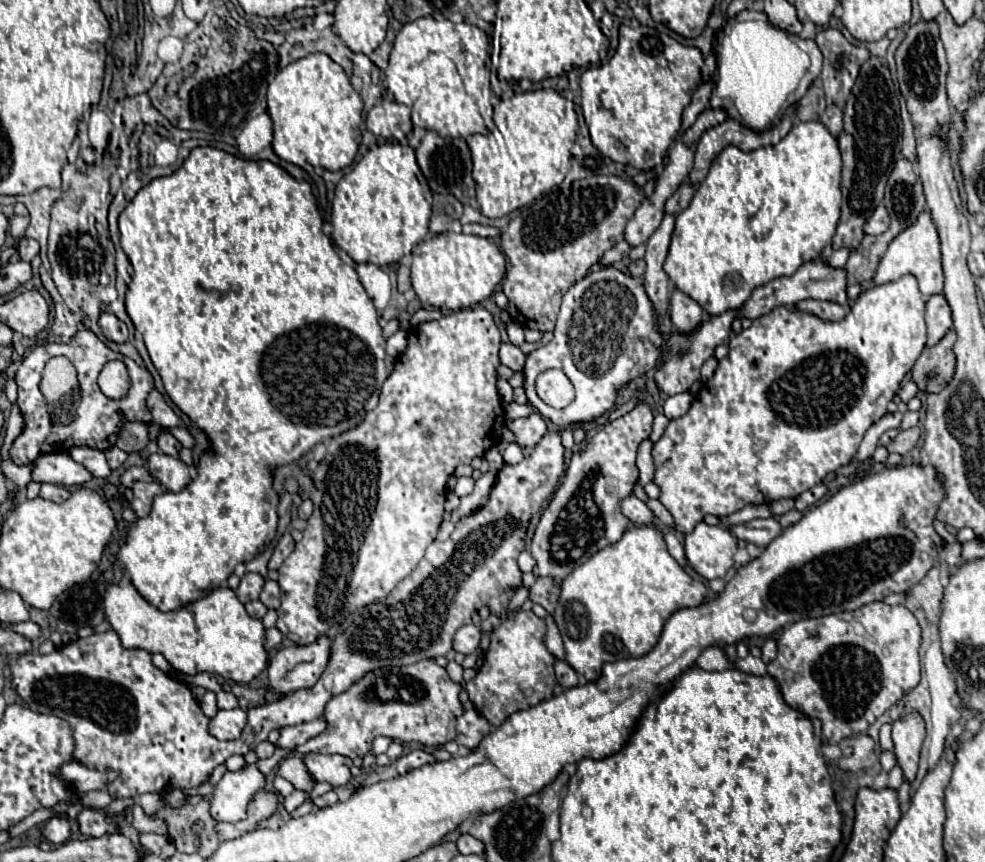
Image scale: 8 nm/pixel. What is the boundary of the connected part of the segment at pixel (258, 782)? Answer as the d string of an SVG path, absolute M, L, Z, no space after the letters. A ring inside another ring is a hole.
M245 765L239 771L225 771L221 781L215 785L209 805L215 821L241 821L251 797L263 789L265 777L255 765Z

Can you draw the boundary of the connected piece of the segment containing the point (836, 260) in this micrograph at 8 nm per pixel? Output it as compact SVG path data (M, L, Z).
M841 247L841 249L835 249L833 251L833 255L829 257L829 265L833 265L833 267L843 267L845 265L845 261L849 259L849 247Z

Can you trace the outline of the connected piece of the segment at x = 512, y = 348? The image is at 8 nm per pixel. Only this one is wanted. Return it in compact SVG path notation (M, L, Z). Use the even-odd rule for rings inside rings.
M503 343L499 349L499 357L501 357L501 363L513 371L523 371L525 367L525 353L517 345Z

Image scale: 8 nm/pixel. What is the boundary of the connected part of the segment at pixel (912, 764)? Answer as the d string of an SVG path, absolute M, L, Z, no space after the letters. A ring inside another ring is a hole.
M915 713L893 723L893 735L891 735L893 745L895 745L893 753L895 753L895 759L897 759L897 765L903 771L903 779L909 781L909 783L915 781L923 735L925 735L923 719Z

